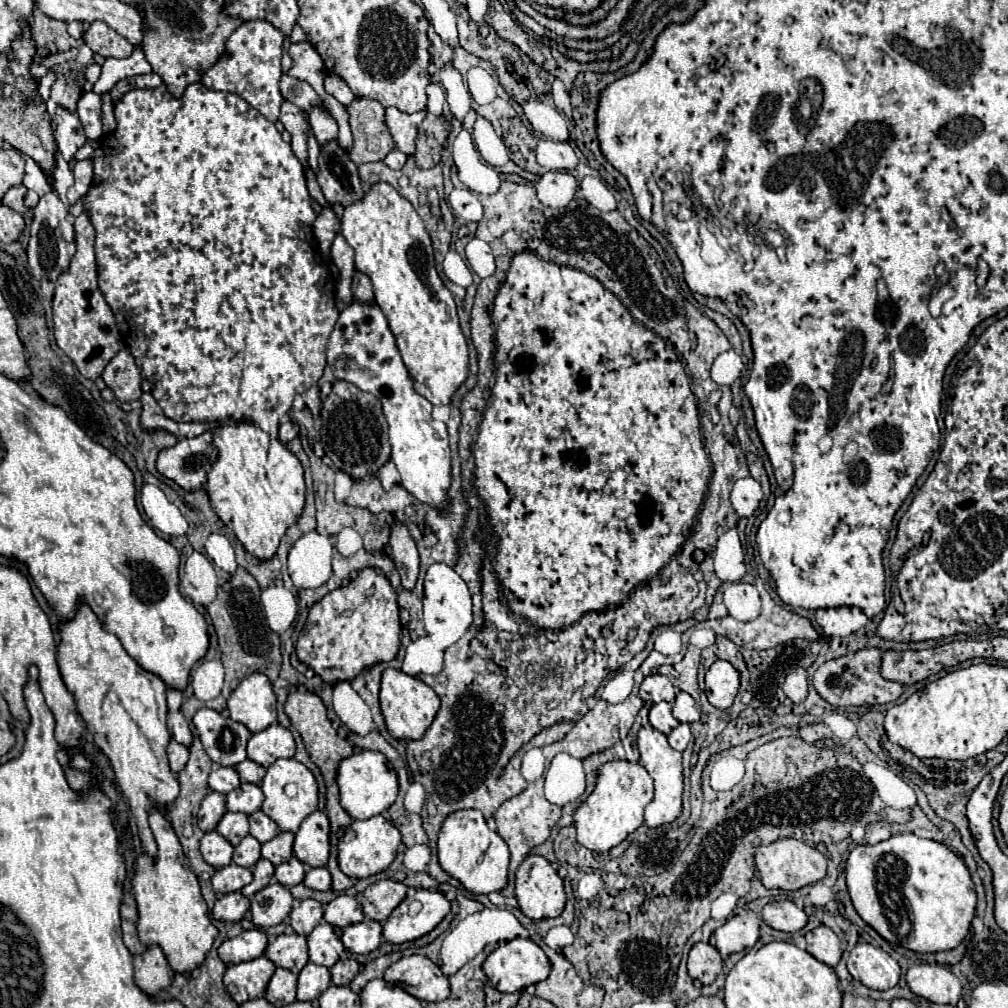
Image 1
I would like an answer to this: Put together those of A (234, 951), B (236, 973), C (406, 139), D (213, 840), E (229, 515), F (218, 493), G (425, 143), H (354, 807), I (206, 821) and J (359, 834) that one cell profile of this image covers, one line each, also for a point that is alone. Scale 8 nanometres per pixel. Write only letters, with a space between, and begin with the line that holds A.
A
B
C
D
E F
G
H
I
J

